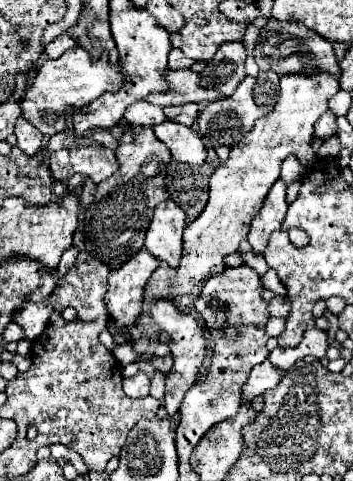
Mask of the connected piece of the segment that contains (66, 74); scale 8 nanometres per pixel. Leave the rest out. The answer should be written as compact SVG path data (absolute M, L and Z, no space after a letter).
M70 48L58 60L46 60L42 68L38 68L36 80L32 88L26 92L26 100L22 102L22 116L30 120L42 134L54 136L66 130L66 108L82 108L88 102L96 100L104 92L118 92L126 82L122 68L110 64L108 52L102 52L98 60L94 60L84 48Z

